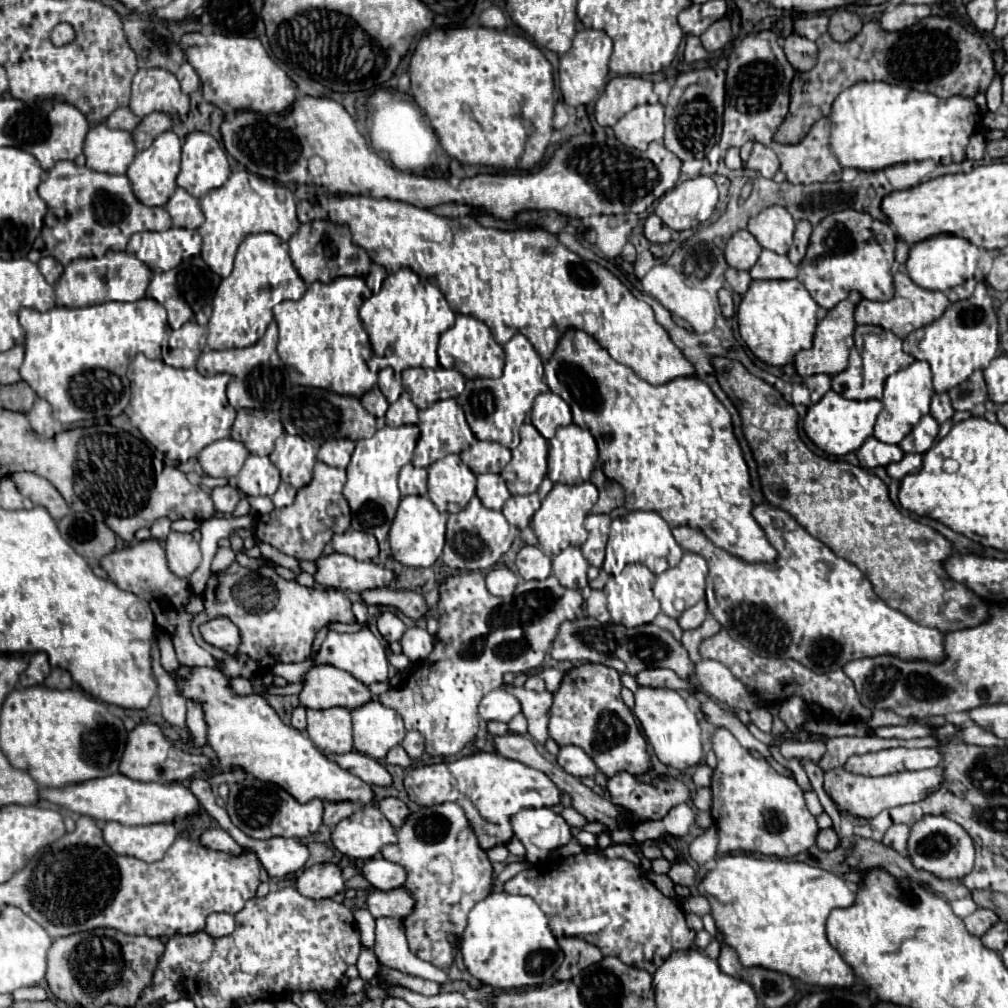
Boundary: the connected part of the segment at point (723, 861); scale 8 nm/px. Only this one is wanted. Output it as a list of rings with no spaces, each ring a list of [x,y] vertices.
[[[724,855],[716,859],[716,867],[708,871],[696,885],[698,893],[710,901],[710,915],[722,933],[722,943],[732,947],[744,967],[766,967],[790,975],[808,985],[820,987],[850,987],[854,971],[838,955],[826,939],[826,919],[836,907],[850,907],[854,893],[844,879],[820,867],[800,863],[794,859],[756,859],[754,855]]]

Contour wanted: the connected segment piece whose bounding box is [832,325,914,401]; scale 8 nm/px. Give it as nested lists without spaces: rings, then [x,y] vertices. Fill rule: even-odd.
[[[858,325],[854,331],[854,347],[850,351],[850,365],[848,369],[832,377],[832,389],[846,399],[858,399],[858,401],[882,399],[884,381],[892,373],[908,367],[912,361],[914,357],[902,351],[902,339],[898,339],[892,331],[886,331],[876,325]]]

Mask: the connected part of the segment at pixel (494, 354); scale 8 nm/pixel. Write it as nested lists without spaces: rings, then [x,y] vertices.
[[[456,315],[454,327],[450,327],[442,337],[437,349],[439,364],[444,368],[455,368],[462,371],[466,379],[476,377],[492,377],[496,379],[502,375],[502,363],[504,363],[504,349],[498,345],[490,333],[490,329],[468,315]]]

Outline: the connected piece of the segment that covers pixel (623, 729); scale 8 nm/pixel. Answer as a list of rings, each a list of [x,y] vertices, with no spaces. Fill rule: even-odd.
[[[600,663],[574,665],[554,691],[548,733],[562,747],[562,743],[574,743],[582,747],[598,765],[598,769],[610,777],[616,771],[630,771],[642,775],[650,769],[650,757],[646,751],[646,739],[642,737],[634,715],[620,697],[620,673]]]

